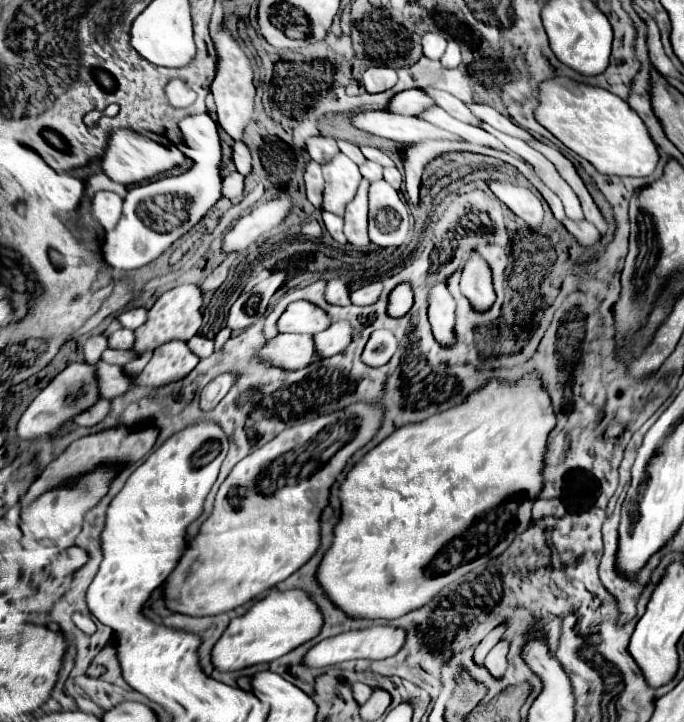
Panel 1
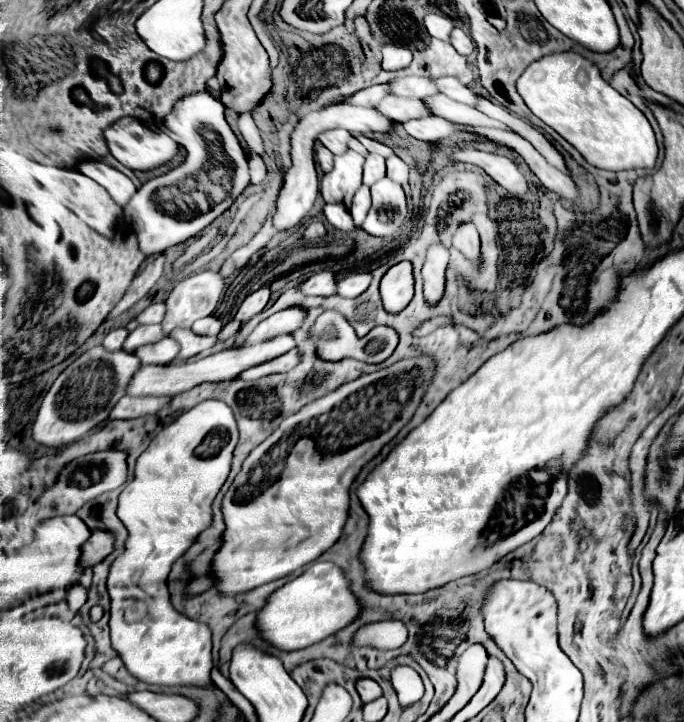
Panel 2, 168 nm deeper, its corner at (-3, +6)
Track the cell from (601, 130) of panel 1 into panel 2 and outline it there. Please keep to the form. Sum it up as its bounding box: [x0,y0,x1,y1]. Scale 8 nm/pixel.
[516,51,658,171]

